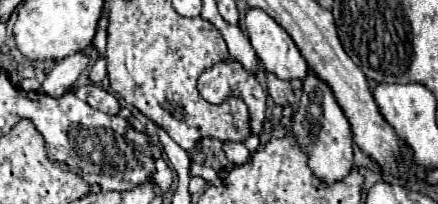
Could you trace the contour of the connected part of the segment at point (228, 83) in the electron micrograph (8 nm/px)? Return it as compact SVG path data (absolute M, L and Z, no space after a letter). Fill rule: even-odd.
M232 58L210 66L198 80L198 92L210 104L222 104L232 96L242 98L248 107L252 134L261 133L266 117L266 94L258 78L238 60Z

